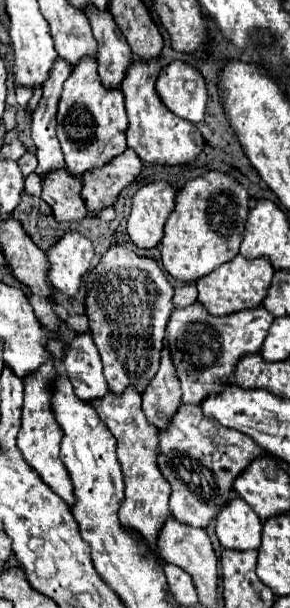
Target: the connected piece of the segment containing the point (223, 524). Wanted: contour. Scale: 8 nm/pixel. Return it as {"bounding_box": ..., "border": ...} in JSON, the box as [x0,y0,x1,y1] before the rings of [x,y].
{"bounding_box":[215,497,261,549],"border":[[[239,497],[231,499],[229,505],[221,509],[215,523],[215,535],[223,549],[259,549],[261,545],[261,521],[251,513],[251,507]]]}

